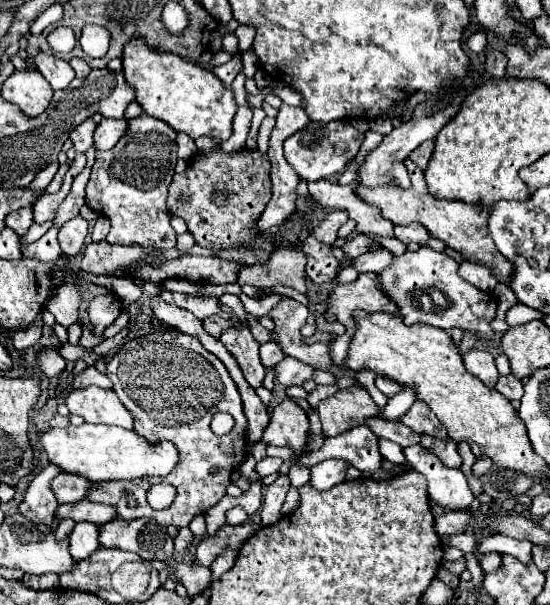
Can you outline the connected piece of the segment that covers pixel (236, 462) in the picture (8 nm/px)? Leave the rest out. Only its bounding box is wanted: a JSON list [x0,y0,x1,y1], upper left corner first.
[87,329,247,527]

